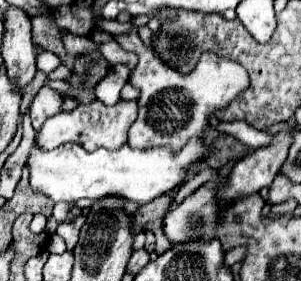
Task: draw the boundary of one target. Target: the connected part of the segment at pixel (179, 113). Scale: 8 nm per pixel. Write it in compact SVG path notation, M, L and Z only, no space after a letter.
M128 31L124 35L114 35L114 41L126 49L126 51L134 51L138 55L138 65L136 69L132 71L130 75L130 83L140 89L140 99L138 99L138 119L132 123L130 131L128 131L128 143L136 149L150 149L150 147L160 147L160 145L166 145L174 151L180 151L188 139L192 135L202 135L202 131L208 127L208 117L216 111L216 109L222 109L226 107L236 95L240 95L246 87L248 87L248 73L242 65L230 61L230 59L224 59L224 57L218 57L214 53L204 53L198 61L198 65L194 67L192 73L188 75L180 75L178 71L166 67L160 57L156 55L156 51L152 49L152 45L144 45L140 41L140 37L136 35L136 31Z

